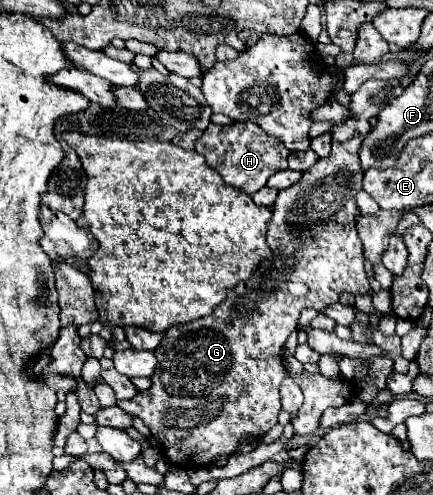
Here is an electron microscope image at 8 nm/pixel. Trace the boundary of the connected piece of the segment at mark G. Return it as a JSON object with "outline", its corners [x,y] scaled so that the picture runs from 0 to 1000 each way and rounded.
{"outline":[[[841,166],[827,186],[813,190],[813,206],[804,214],[808,234],[767,259],[767,307],[753,319],[739,319],[721,339],[711,339],[693,368],[679,376],[647,384],[633,416],[628,444],[619,453],[619,469],[651,469],[651,497],[642,497],[637,525],[610,529],[582,566],[550,574],[536,586],[527,606],[508,610],[490,630],[490,638],[406,655],[388,663],[374,679],[370,699],[356,707],[365,735],[351,756],[351,780],[333,792],[319,792],[305,808],[268,810],[268,820],[296,828],[305,840],[328,844],[328,853],[346,865],[351,881],[370,893],[379,921],[397,937],[425,941],[471,941],[490,937],[508,917],[536,917],[554,889],[568,877],[600,881],[619,873],[642,853],[647,832],[647,772],[661,760],[661,743],[651,735],[651,699],[665,679],[684,667],[688,638],[702,622],[725,622],[730,630],[753,626],[762,614],[781,610],[790,590],[808,594],[850,594],[855,574],[841,549],[841,521],[831,517],[831,481],[822,469],[822,440],[831,436],[831,420],[822,412],[822,392],[836,384],[841,343],[827,331],[827,303],[850,275],[855,238],[873,234],[873,226],[915,194],[928,190],[924,166]]]}

